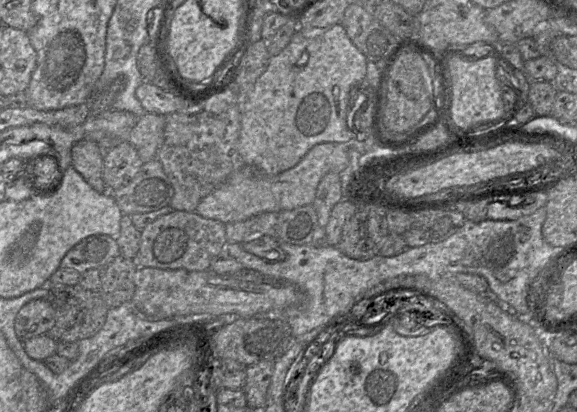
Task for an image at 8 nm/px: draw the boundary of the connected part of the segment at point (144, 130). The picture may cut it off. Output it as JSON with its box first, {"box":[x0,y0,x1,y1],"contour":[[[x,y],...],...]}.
{"box":[127,113,165,163],"contour":[[[145,113],[137,119],[129,134],[127,141],[135,148],[143,163],[156,158],[164,140],[165,116]]]}

